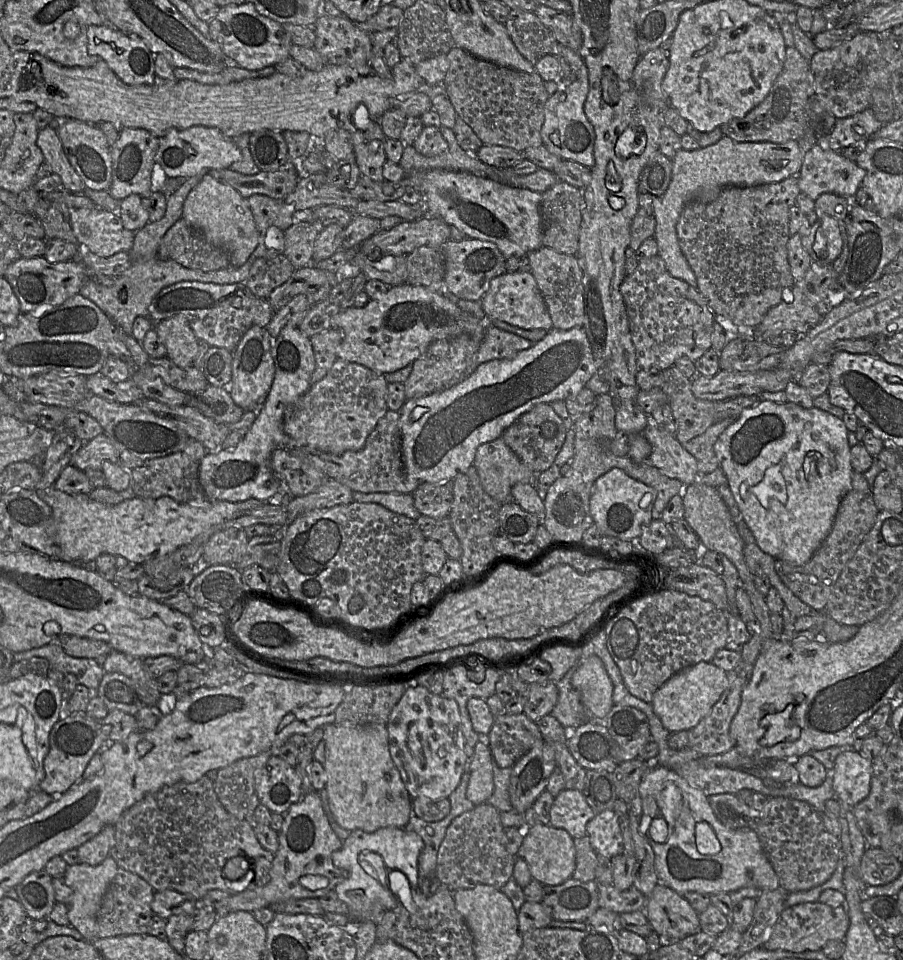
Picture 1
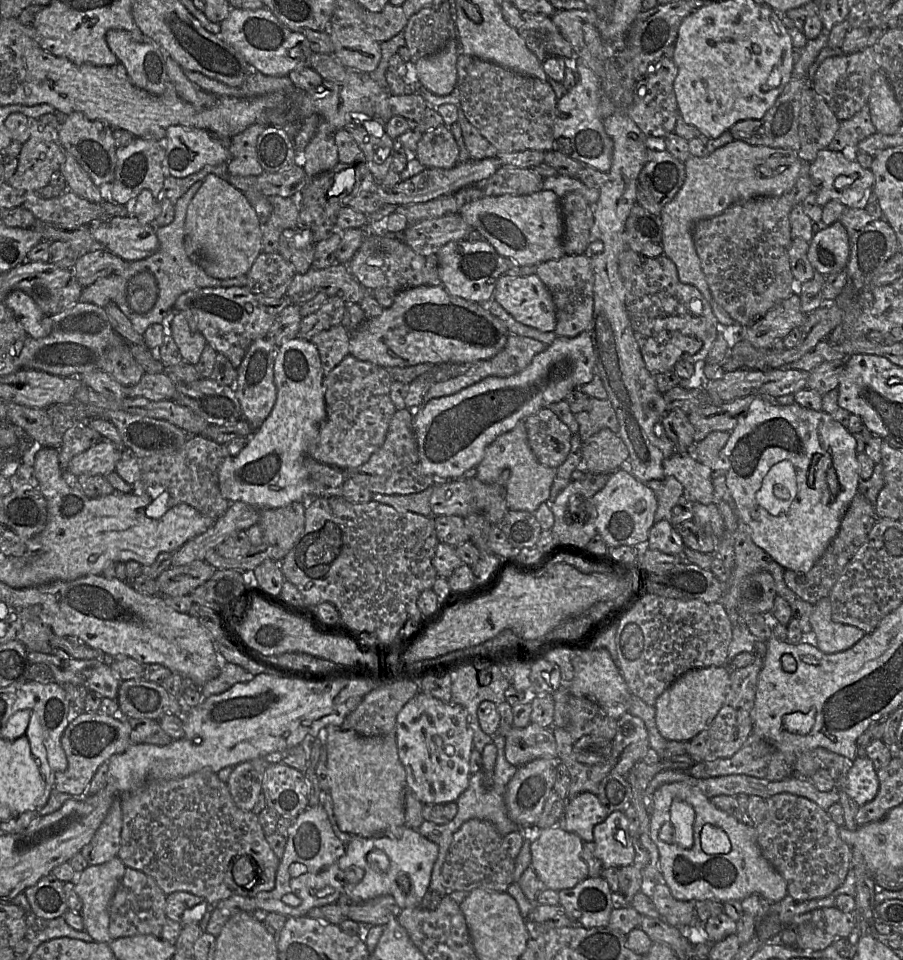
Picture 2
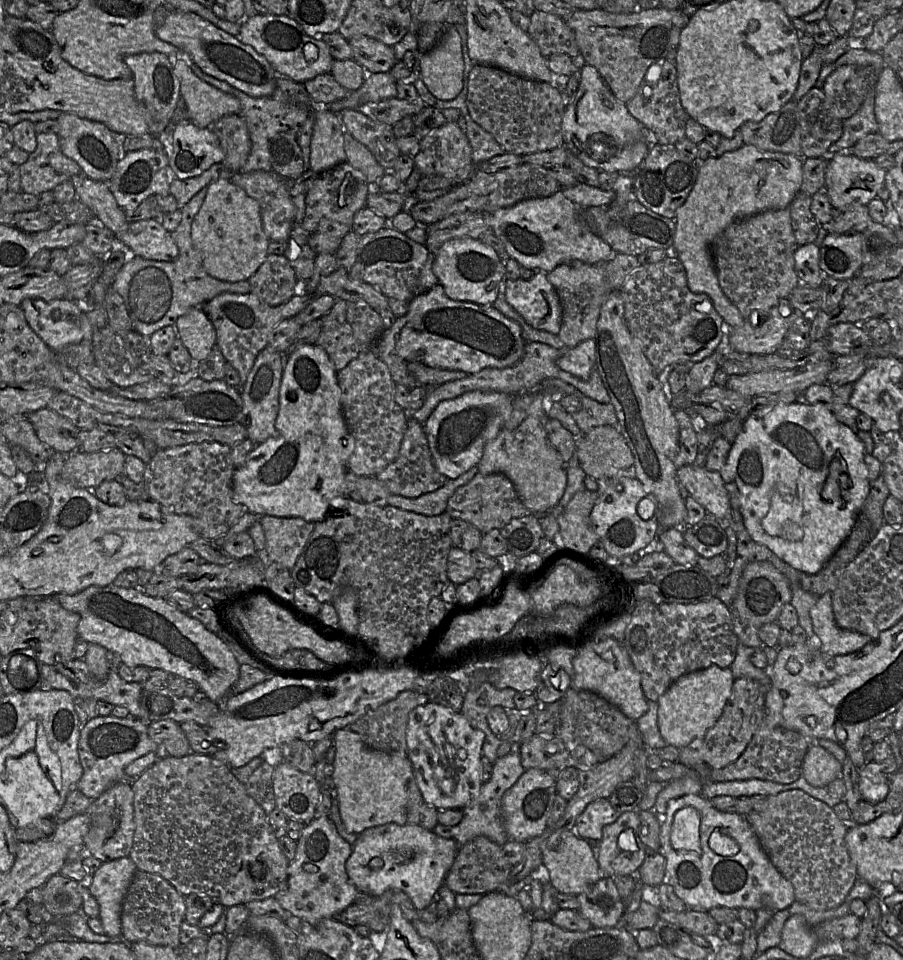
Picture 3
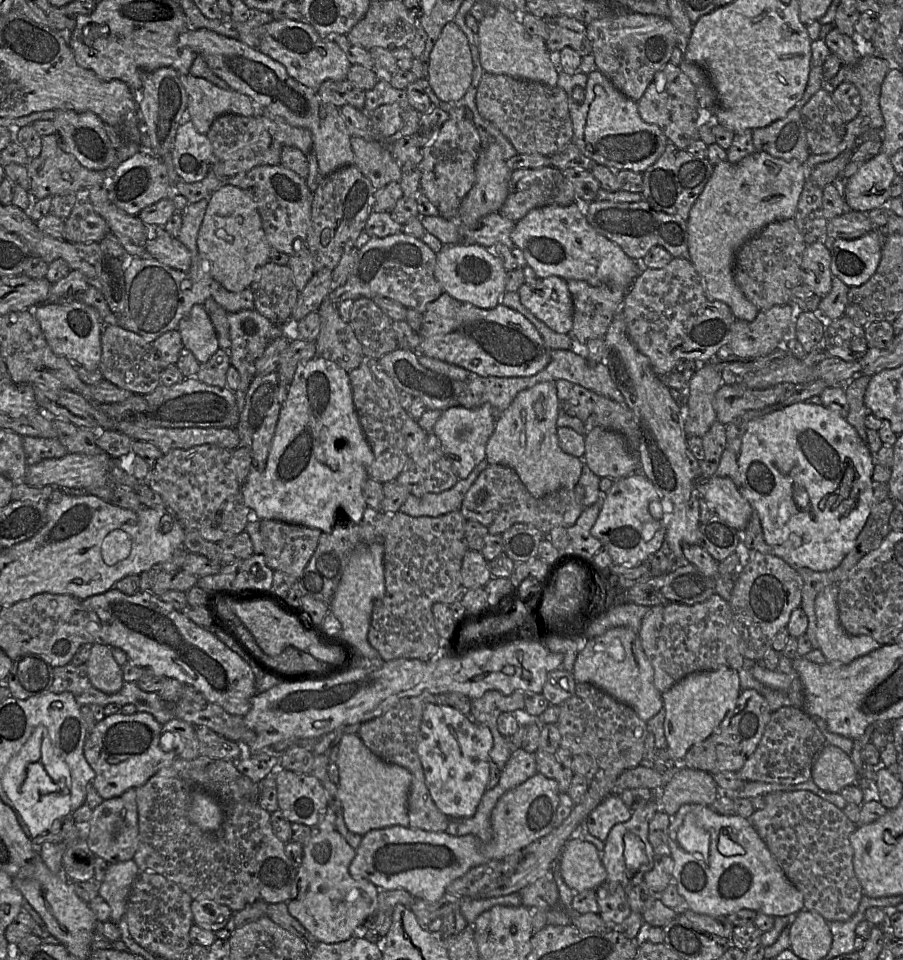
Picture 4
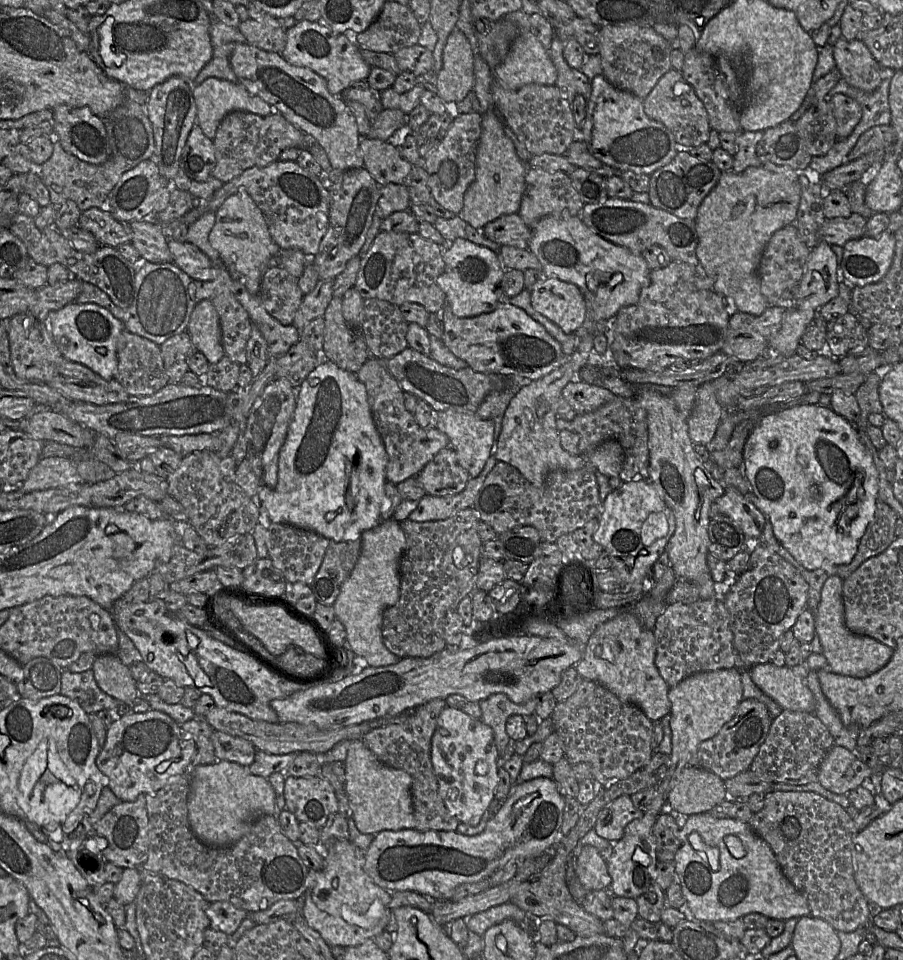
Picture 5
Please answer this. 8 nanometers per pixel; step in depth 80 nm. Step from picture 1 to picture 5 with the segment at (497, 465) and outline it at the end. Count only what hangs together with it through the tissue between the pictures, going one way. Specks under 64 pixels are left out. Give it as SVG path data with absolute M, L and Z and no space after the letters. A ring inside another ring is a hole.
M595 334L579 337L580 341L568 360L553 372L531 382L513 396L507 406L501 431L491 449L491 455L515 467L533 486L541 487L547 475L554 470L578 470L587 464L582 455L572 455L563 449L556 426L556 406L562 389L575 380L580 370L588 365Z

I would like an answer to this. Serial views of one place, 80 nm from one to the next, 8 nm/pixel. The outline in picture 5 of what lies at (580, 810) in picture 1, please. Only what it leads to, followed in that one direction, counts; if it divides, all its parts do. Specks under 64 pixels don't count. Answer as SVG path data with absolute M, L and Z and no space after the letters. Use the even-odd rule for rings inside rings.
M620 796L601 810L593 829L600 837L615 843L623 837L626 826L642 815L630 796Z

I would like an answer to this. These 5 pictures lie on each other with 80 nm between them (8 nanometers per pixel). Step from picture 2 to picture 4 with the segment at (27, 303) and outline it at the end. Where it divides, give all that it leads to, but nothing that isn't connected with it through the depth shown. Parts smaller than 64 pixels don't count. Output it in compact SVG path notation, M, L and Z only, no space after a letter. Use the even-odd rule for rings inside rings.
M79 301L65 304L44 302L33 307L32 312L48 345L56 355L90 371L99 369L101 336L106 324L93 307Z

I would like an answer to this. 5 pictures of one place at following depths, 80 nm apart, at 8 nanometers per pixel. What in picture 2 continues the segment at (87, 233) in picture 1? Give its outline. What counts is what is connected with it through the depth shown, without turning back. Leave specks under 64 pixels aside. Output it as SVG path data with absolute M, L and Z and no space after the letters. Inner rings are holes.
M113 217L89 224L103 248L127 262L145 259L159 247L154 224L142 224L135 217Z

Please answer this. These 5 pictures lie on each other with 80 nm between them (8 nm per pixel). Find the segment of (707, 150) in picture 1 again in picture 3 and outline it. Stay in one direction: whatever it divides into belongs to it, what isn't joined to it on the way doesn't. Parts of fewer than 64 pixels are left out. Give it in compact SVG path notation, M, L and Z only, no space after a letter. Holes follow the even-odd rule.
M744 144L735 151L701 161L696 183L685 202L676 211L676 231L671 253L675 254L685 267L688 287L694 293L706 294L723 321L732 328L741 327L746 320L720 287L710 254L710 245L729 225L739 219L766 210L789 207L800 192L803 163L804 158L799 155L761 150L754 145Z

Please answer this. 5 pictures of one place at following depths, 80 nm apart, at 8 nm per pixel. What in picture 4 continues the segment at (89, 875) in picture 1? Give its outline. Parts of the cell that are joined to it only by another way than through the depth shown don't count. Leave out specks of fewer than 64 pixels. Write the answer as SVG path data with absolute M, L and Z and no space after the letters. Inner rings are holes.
M128 860L120 863L110 864L107 868L105 877L99 887L99 895L103 898L110 906L110 920L115 925L125 918L125 912L129 894L133 883L140 873L140 870L133 860Z

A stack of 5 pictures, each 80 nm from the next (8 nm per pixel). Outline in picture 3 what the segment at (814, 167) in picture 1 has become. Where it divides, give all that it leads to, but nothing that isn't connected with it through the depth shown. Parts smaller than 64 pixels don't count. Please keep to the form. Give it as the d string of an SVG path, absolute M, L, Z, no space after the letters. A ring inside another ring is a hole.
M838 152L829 157L825 174L825 186L834 208L844 211L853 204L868 205L885 188L887 170L878 166L873 159L861 159L848 152Z

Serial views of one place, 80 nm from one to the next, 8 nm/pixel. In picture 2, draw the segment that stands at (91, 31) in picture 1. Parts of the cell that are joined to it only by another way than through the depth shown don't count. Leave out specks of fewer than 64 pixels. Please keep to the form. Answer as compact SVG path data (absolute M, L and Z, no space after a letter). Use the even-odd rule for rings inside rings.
M110 30L106 34L106 42L135 87L154 95L164 94L170 79L166 71L164 52L159 47L151 42L136 40L131 34L120 30Z

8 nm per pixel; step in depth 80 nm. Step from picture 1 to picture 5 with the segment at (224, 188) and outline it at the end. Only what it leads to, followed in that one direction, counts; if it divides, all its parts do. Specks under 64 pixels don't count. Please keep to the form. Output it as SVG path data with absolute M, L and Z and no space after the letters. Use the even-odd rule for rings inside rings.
M245 190L229 196L215 212L215 224L209 234L209 242L219 253L228 272L236 279L262 277L270 261L273 242L263 212Z

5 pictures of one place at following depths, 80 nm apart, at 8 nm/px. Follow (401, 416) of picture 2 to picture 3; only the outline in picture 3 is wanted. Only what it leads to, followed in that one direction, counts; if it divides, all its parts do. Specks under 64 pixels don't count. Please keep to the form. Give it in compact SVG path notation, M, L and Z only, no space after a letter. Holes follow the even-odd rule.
M409 417L397 458L377 474L375 478L382 482L391 494L409 498L416 498L425 493L435 491L448 480L436 469L423 425L413 417Z

